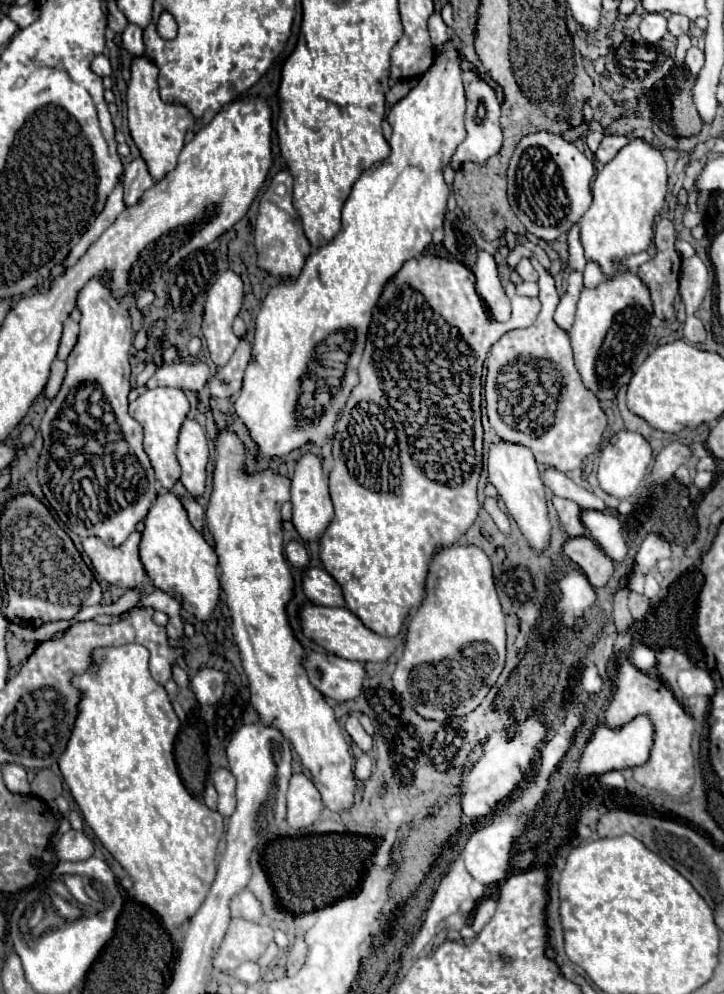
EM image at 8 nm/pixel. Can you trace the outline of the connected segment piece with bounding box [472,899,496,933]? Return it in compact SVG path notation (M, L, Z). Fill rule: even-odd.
M484 899L484 901L478 905L476 913L474 913L472 929L478 933L478 931L480 931L480 929L490 921L490 919L492 919L494 911L496 911L496 901L492 901L492 899Z

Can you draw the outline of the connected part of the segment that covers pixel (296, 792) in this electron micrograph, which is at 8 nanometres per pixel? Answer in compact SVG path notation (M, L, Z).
M294 773L288 789L288 825L304 829L320 817L320 793L304 773Z

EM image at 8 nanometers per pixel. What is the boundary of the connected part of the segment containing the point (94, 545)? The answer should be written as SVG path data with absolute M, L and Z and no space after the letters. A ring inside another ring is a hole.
M134 531L120 547L106 547L98 537L82 539L84 553L92 559L98 575L110 585L130 589L142 585L146 569L138 555L140 533Z

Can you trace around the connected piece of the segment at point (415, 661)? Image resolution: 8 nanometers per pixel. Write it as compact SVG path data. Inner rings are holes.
M440 545L436 547L424 585L424 599L416 613L412 613L408 623L406 645L396 671L392 675L394 689L426 719L444 721L448 717L458 717L474 711L490 687L496 683L504 669L506 657L506 633L504 633L504 613L496 595L492 579L490 557L476 545Z

